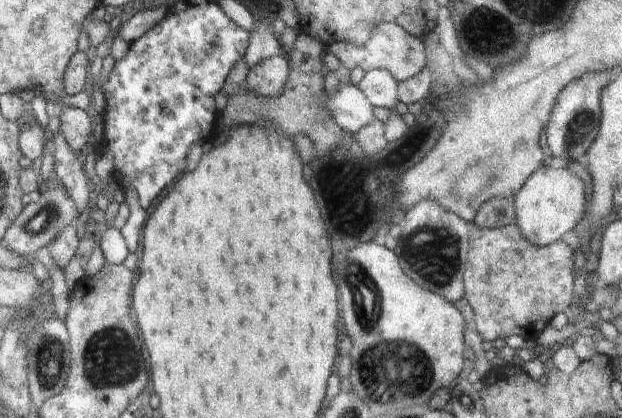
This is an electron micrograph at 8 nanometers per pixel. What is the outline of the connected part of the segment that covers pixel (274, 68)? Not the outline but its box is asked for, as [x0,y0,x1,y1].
[245,57,290,97]

